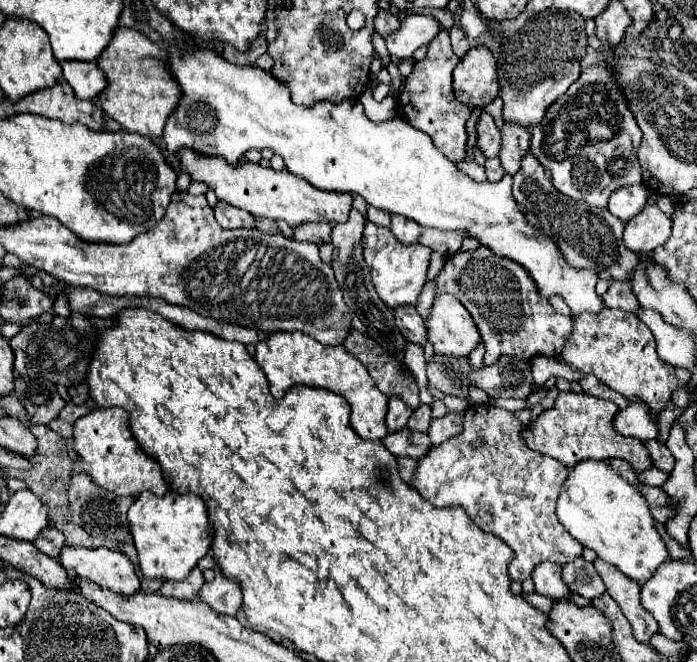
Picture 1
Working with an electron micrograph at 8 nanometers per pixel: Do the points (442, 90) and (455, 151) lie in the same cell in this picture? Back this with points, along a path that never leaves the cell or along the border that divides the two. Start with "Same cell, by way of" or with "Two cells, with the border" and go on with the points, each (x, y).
Same cell, by way of (435, 94), (449, 126), (461, 135)

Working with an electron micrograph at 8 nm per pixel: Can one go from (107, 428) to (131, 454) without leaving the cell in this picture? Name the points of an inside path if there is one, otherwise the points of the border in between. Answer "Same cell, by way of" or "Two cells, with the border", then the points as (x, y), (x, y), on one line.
Same cell, by way of (119, 439)

